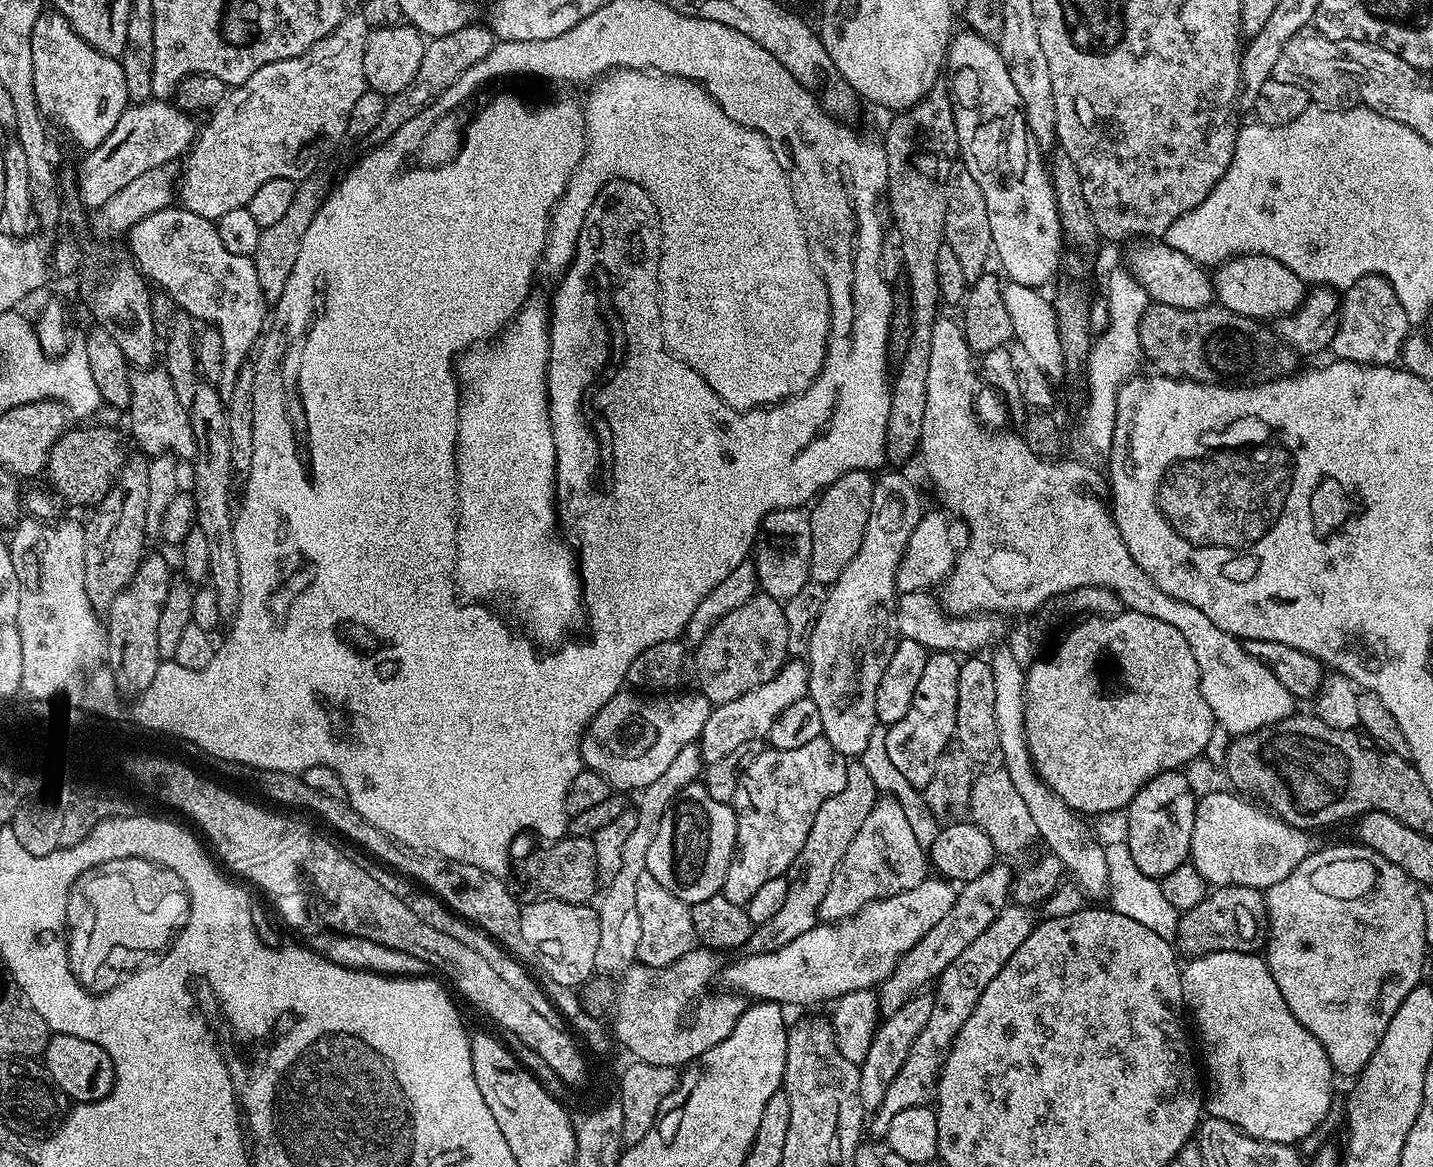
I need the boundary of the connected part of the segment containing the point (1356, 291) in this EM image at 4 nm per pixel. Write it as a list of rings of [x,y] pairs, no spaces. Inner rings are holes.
[[[1363,276],[1354,282],[1343,293],[1340,306],[1340,322],[1336,325],[1336,333],[1330,345],[1331,355],[1337,360],[1349,360],[1369,366],[1392,366],[1400,359],[1400,351],[1404,339],[1410,334],[1410,325],[1406,310],[1402,310],[1402,302],[1398,302],[1398,294],[1394,286],[1384,276]]]

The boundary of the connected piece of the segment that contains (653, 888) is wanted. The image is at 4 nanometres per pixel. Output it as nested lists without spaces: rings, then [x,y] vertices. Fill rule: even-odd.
[[[649,872],[638,878],[638,918],[642,929],[642,938],[638,938],[636,958],[647,968],[669,968],[678,958],[682,958],[698,941],[694,934],[694,922],[690,922],[690,907],[683,904],[666,886],[658,882]]]

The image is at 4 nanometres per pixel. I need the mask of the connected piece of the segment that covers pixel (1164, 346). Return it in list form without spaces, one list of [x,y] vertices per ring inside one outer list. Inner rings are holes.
[[[1153,303],[1140,323],[1140,345],[1144,351],[1143,359],[1153,360],[1159,375],[1172,376],[1176,380],[1193,380],[1199,384],[1255,386],[1266,384],[1269,380],[1278,380],[1281,376],[1291,376],[1298,368],[1296,349],[1285,344],[1271,327],[1219,306],[1178,310],[1178,306]]]

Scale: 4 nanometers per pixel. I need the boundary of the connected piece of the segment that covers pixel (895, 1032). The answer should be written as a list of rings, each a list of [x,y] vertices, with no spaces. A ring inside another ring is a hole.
[[[917,994],[877,1027],[870,1042],[870,1050],[860,1064],[860,1093],[865,1113],[875,1113],[876,1108],[882,1106],[882,1098],[886,1098],[886,1090],[890,1090],[890,1082],[894,1082],[894,1076],[898,1074],[898,1070],[902,1070],[902,1062],[906,1062],[906,1054],[910,1054],[910,1046],[914,1046],[914,1038],[922,1034],[922,1026],[926,1026],[926,1021],[930,1019],[931,1009],[932,996]]]

